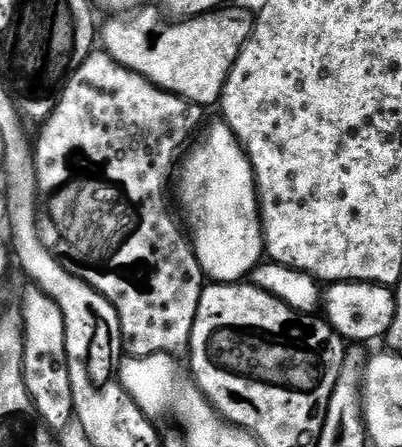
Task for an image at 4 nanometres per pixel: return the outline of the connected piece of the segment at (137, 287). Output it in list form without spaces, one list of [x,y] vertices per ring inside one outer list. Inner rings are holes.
[[[94,50],[89,53],[83,66],[75,70],[68,84],[62,87],[59,99],[55,107],[48,113],[44,121],[45,129],[41,137],[35,142],[35,188],[45,188],[45,208],[40,215],[49,219],[49,229],[40,233],[42,246],[70,273],[70,275],[87,283],[102,295],[118,312],[121,323],[122,338],[124,340],[124,351],[130,357],[143,357],[157,355],[160,352],[177,354],[181,348],[184,349],[189,343],[193,333],[195,314],[199,310],[201,292],[207,287],[207,277],[201,270],[201,264],[197,261],[197,253],[193,251],[190,237],[181,233],[179,225],[173,221],[169,213],[169,200],[165,197],[165,191],[169,188],[169,179],[174,179],[175,169],[179,164],[179,157],[182,155],[181,147],[189,140],[189,135],[197,128],[201,120],[202,105],[193,104],[190,100],[184,100],[182,96],[174,92],[165,92],[152,84],[145,77],[137,72],[132,72],[116,64],[104,50]]]

